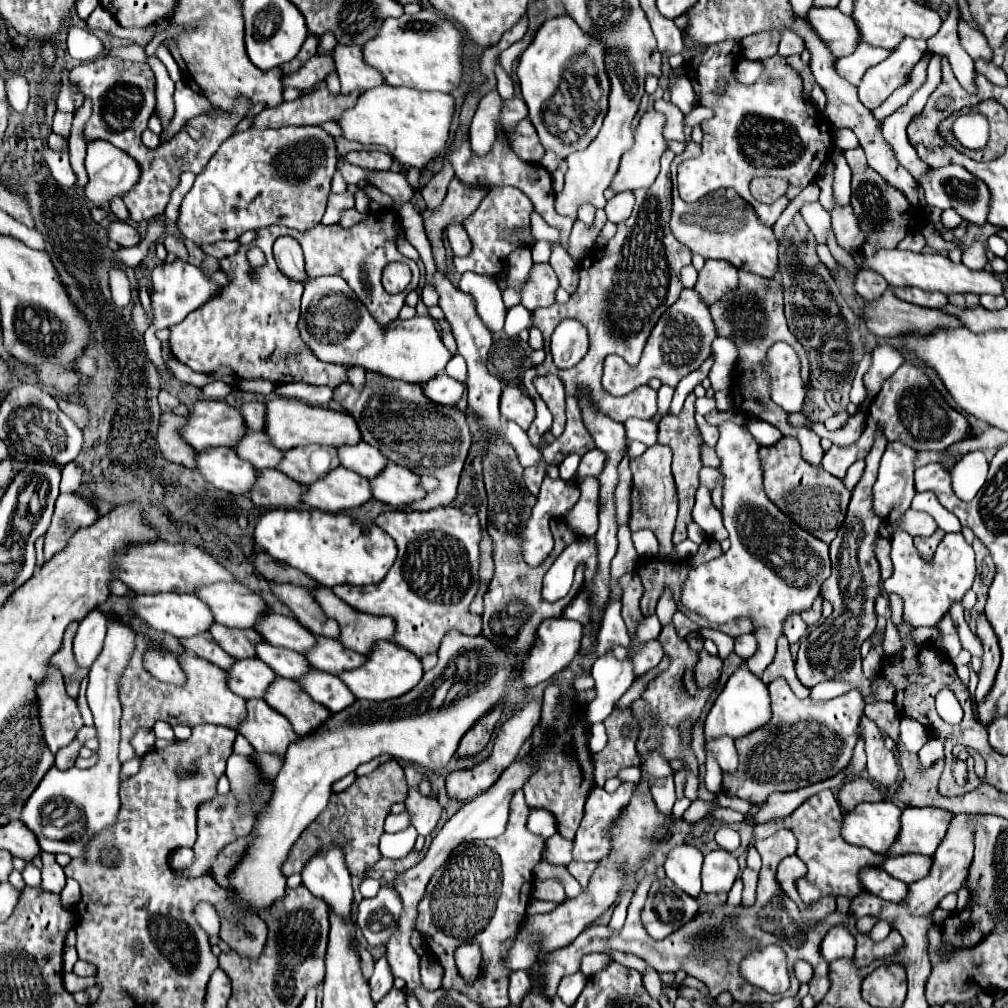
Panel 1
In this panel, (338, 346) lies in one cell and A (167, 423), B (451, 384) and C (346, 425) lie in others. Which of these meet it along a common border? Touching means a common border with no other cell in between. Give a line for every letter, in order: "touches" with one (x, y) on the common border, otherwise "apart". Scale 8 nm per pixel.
A: apart
B: touches (433, 377)
C: apart

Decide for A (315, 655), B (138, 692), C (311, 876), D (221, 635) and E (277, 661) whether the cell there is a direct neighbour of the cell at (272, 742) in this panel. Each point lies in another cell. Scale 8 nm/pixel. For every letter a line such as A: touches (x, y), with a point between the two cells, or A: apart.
A: apart
B: touches (246, 714)
C: apart
D: apart
E: apart

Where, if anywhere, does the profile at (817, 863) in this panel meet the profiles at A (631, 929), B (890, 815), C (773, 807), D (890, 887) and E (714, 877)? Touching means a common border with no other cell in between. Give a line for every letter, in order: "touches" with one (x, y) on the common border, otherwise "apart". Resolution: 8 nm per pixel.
A: touches (781, 829)
B: touches (855, 844)
C: touches (797, 807)
D: touches (862, 870)
E: apart

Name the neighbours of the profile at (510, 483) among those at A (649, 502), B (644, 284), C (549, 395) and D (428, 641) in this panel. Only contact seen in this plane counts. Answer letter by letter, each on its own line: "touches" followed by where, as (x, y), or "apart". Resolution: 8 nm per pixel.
A: apart
B: touches (525, 484)
C: apart
D: touches (482, 624)

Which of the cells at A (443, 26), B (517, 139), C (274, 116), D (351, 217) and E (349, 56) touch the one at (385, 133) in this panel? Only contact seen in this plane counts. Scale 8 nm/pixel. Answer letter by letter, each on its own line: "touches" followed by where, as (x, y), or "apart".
A: touches (417, 89)
B: apart
C: touches (350, 108)
D: apart
E: touches (373, 87)

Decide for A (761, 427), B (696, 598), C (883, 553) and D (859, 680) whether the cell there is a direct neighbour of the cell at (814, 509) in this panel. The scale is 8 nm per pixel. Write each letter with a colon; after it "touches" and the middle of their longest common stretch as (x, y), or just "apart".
A: touches (772, 444)
B: touches (779, 508)
C: apart
D: touches (844, 518)

